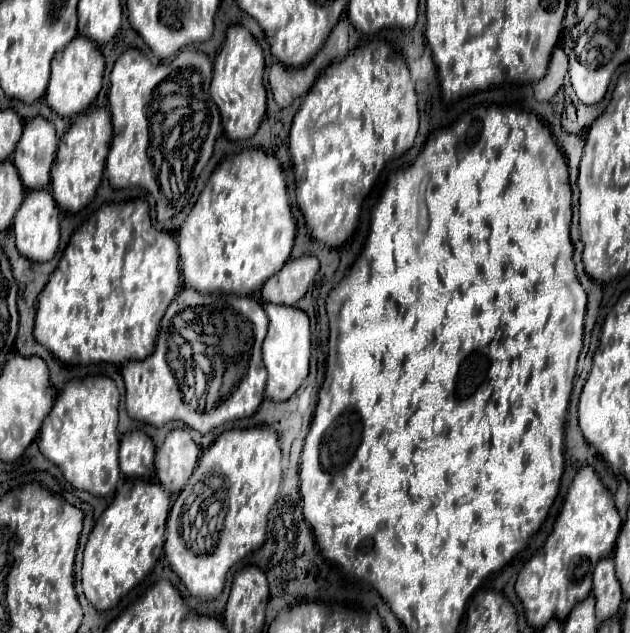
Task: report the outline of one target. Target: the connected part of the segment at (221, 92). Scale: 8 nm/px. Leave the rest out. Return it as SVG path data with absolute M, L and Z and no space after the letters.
M231 26L227 30L227 38L223 42L223 48L215 60L215 70L213 70L213 82L211 82L211 98L219 106L221 112L221 122L225 128L225 134L229 140L247 140L251 138L265 112L267 112L267 92L263 86L263 50L255 42L253 34L241 26Z

